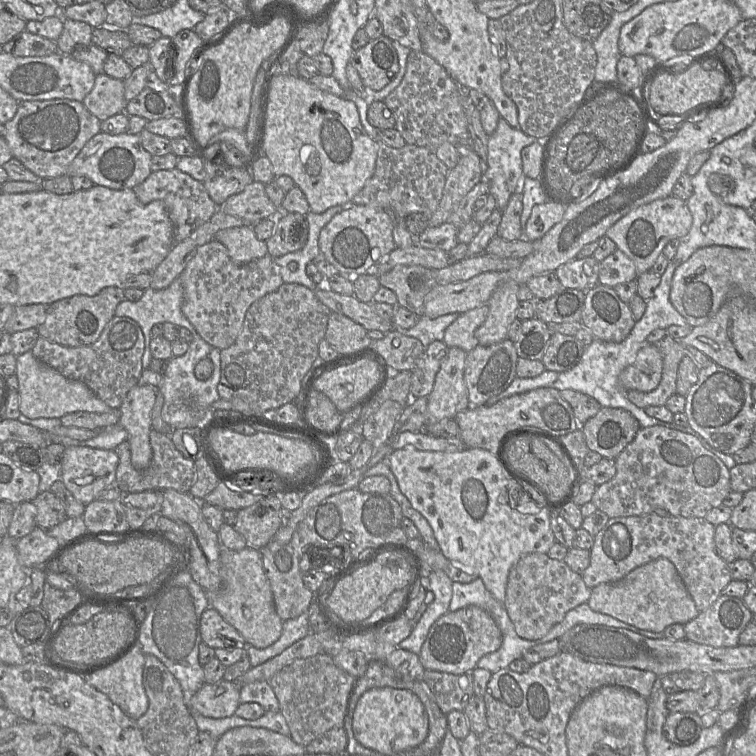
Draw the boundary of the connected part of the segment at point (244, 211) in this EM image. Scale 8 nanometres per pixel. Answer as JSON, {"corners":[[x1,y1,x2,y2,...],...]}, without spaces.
{"corners":[[252,181,242,192,228,197,219,209,245,220,247,225,277,218,280,211,267,196,265,184,257,181]]}

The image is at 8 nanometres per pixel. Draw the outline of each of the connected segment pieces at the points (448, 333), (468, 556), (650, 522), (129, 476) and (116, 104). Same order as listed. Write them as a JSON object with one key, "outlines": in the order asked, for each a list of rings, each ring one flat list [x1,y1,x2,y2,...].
{"outlines":[[[484,304,459,314,458,318,445,330,444,343,448,348,461,348,466,353,473,350,479,344,475,332,484,323,488,312,489,307]],[[408,446,394,450,388,458,388,465,401,493,429,523,442,554,453,564,474,569,486,589,501,603,505,600,511,568,530,553,547,554,556,543,548,509,522,514,510,507,512,496,509,500,509,482,518,480,505,470,495,453,493,455,479,448,468,448,461,452,429,452]],[[648,514,611,518,595,535,590,551,590,564,582,573,589,588,617,581,633,569,659,558,672,562,699,612,710,607,733,578,729,564,716,551,715,528,705,518,660,516]],[[156,430,150,432,152,460,150,465,142,470,132,465,131,452,128,440,120,443,114,449,119,457,116,468,115,483,123,493,137,493,143,491,174,489,178,492,189,492,195,481,194,460,186,458,174,445,170,434,163,434]],[[105,73,97,74,93,89,82,103,100,121,124,112,127,103,124,81,112,78]]]}

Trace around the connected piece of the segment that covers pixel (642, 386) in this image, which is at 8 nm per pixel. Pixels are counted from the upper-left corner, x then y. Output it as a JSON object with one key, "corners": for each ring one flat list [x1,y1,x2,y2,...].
{"corners":[[649,344,641,348,634,362,619,375,618,382,623,390,650,392,660,383,663,357,659,349]]}

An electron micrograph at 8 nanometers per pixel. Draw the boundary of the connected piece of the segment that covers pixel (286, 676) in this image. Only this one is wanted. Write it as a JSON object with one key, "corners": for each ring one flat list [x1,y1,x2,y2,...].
{"corners":[[319,654,295,660,278,671,267,683,278,699,279,712,287,722,291,739,307,746,327,731,343,727,356,681,357,678,337,665,333,656]]}

